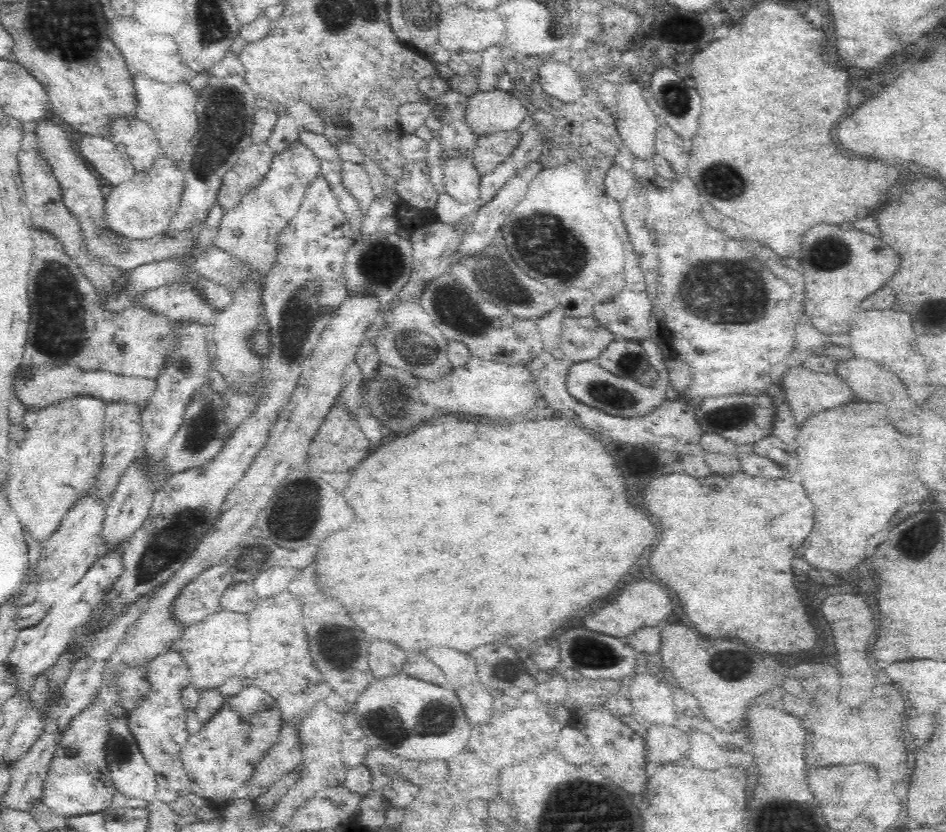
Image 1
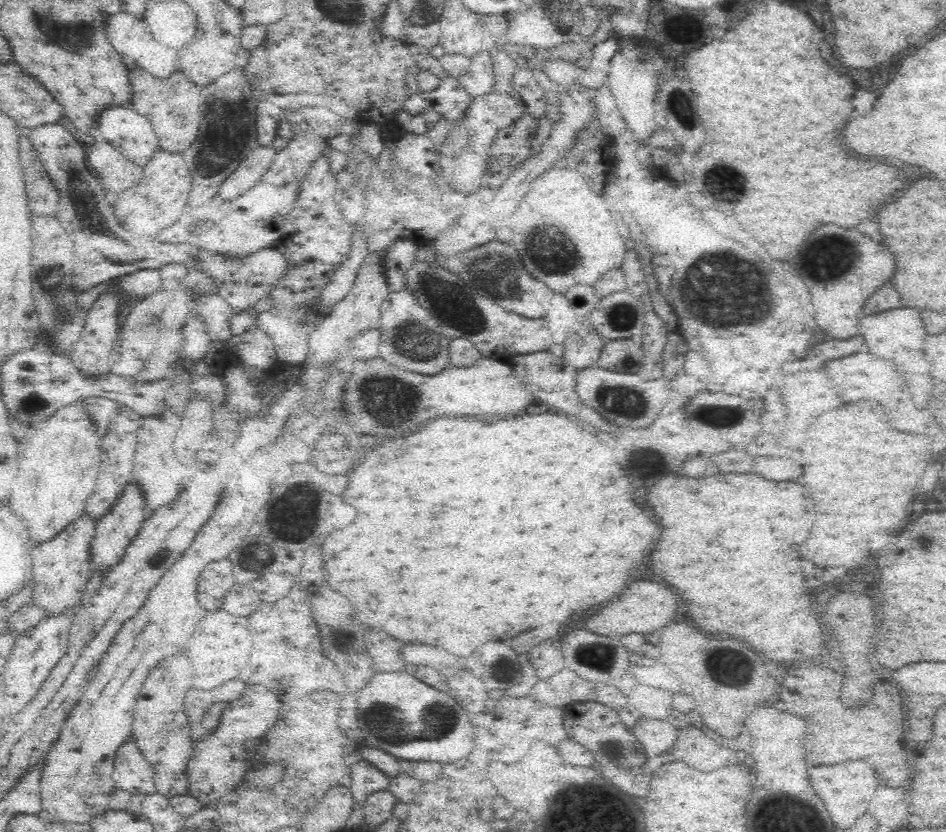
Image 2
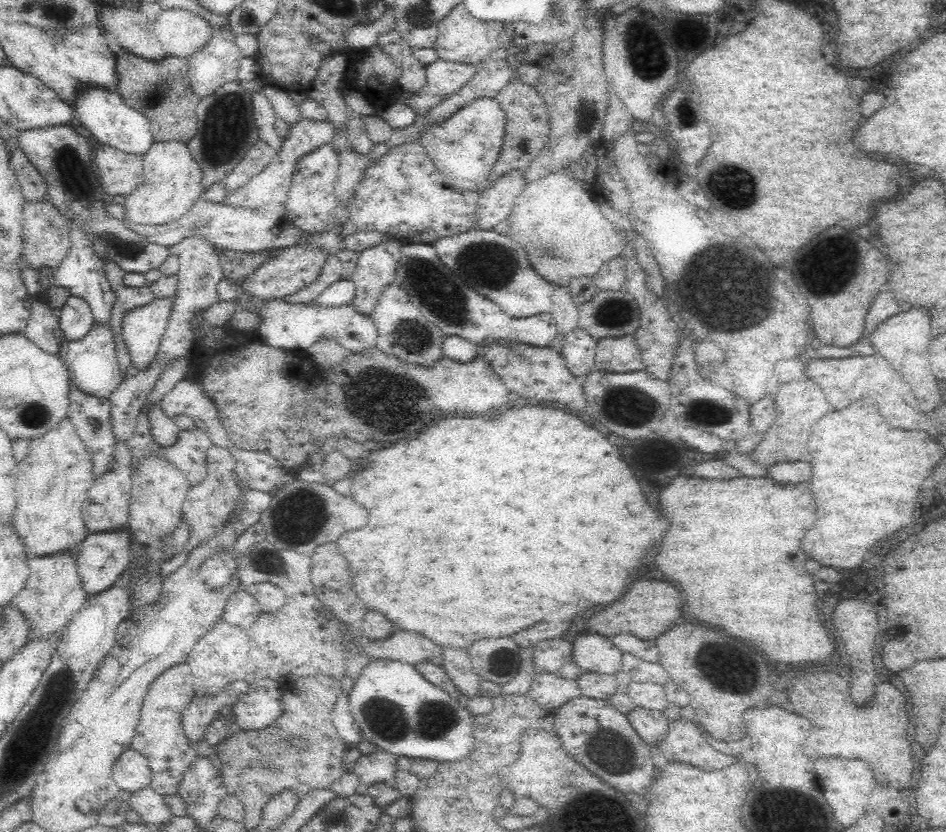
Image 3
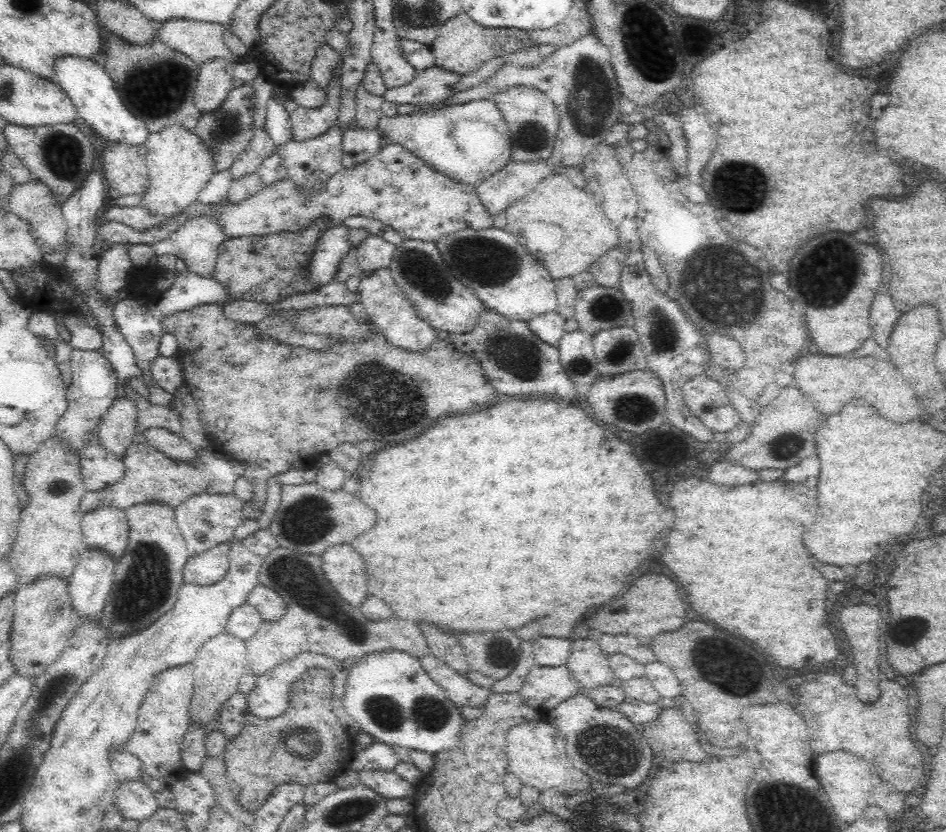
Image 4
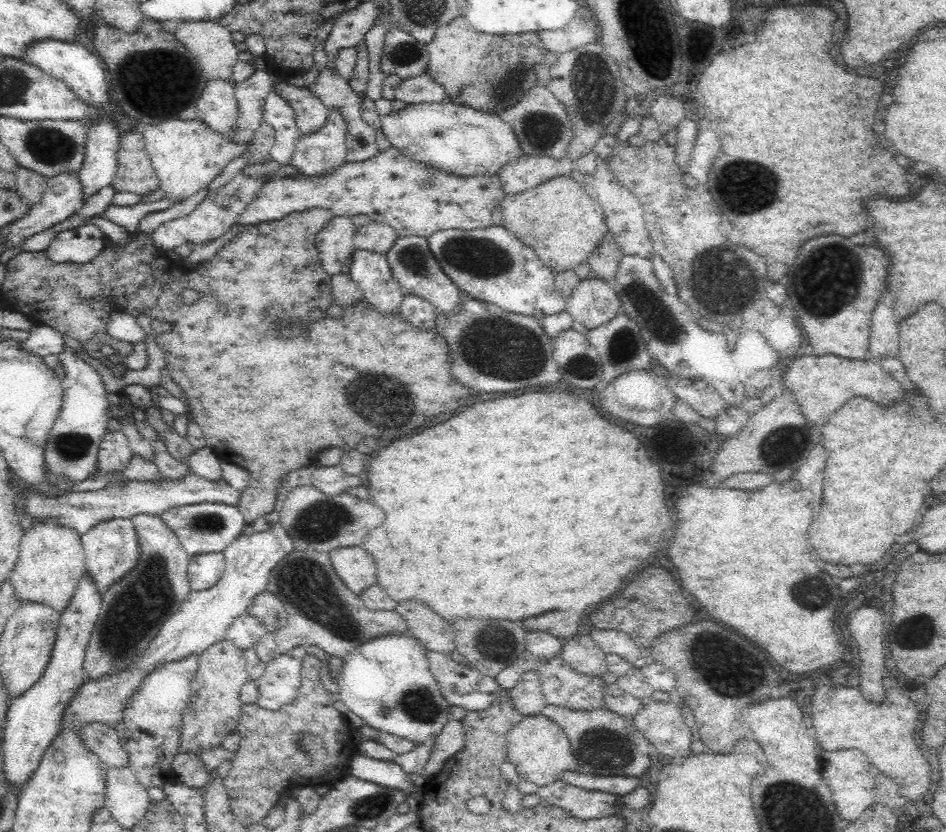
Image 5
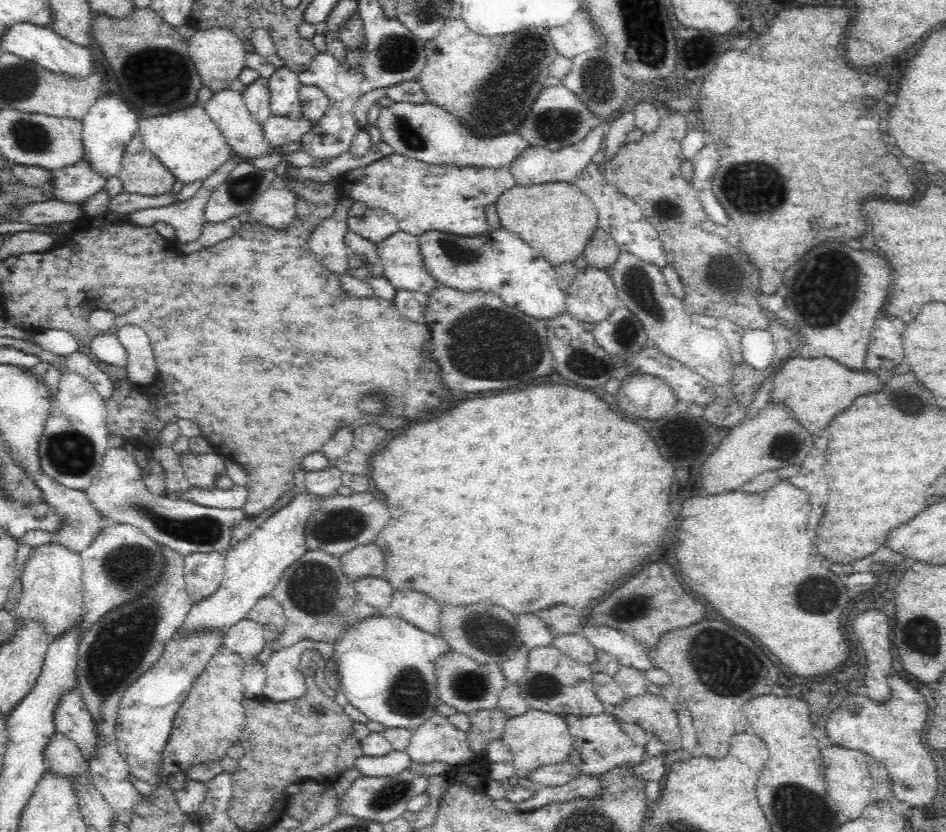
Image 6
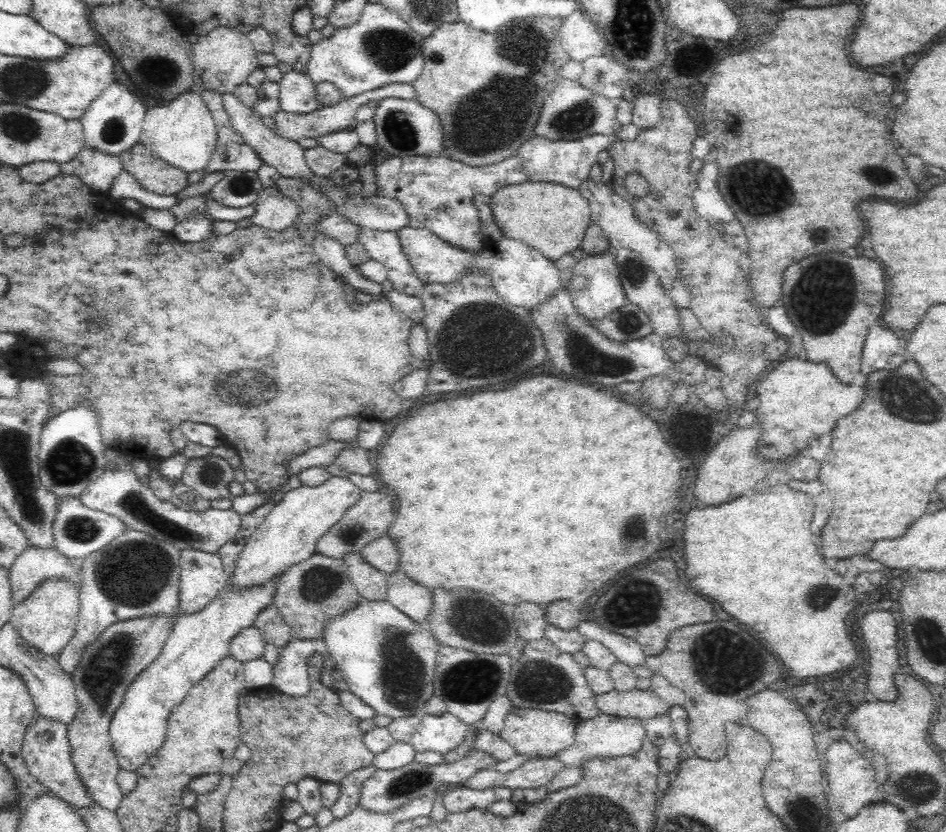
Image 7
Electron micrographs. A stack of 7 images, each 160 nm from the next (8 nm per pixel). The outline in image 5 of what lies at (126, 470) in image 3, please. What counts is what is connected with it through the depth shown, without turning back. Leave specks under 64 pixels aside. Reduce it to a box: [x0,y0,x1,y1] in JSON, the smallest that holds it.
[81,518,138,593]

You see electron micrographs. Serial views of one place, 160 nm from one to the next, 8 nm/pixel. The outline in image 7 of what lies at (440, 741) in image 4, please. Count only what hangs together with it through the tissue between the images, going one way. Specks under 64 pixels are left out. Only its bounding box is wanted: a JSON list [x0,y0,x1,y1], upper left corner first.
[323,600,440,720]

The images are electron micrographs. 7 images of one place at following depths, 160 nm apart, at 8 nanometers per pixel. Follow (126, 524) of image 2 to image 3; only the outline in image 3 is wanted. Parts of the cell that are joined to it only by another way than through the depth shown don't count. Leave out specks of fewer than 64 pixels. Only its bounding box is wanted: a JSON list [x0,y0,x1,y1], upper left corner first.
[76,524,131,595]

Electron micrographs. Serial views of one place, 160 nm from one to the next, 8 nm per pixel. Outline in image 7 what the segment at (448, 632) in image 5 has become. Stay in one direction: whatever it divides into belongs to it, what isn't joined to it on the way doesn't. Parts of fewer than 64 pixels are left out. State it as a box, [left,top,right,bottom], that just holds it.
[388,571,433,625]

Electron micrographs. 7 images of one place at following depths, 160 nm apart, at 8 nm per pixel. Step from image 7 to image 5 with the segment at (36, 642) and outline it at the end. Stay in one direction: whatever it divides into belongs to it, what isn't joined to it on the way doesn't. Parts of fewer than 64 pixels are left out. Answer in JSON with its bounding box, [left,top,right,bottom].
[8,518,85,610]

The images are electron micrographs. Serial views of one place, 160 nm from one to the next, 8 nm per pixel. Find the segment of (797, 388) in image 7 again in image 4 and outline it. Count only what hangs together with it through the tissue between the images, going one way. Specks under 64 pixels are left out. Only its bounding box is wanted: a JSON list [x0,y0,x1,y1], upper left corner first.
[794,356,922,422]

